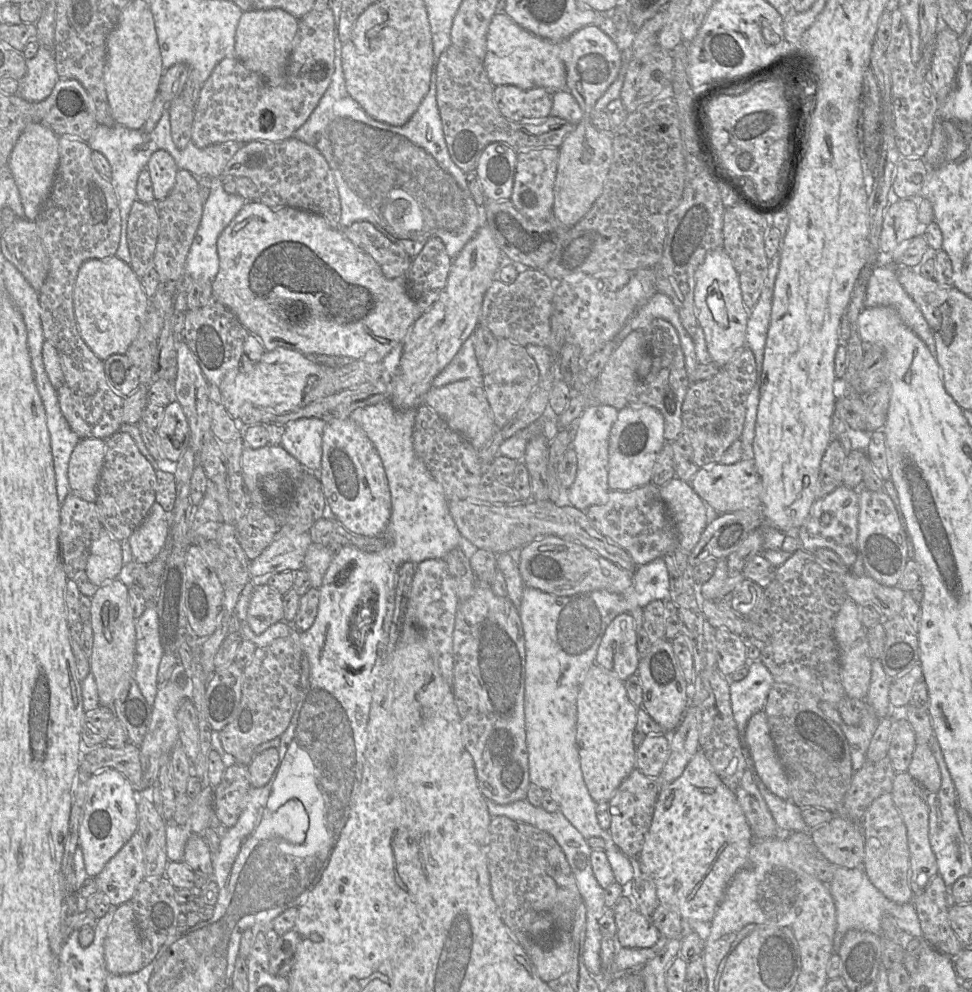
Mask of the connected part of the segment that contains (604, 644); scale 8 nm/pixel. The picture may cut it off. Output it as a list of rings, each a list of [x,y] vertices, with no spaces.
[[[630,613],[619,614],[606,628],[595,663],[625,682],[637,673],[639,661],[633,616]]]

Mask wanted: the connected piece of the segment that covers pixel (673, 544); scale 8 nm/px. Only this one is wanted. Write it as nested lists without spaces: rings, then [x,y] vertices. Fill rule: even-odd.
[[[653,483],[630,490],[609,492],[609,500],[604,505],[589,507],[586,514],[593,526],[606,538],[625,549],[637,566],[645,565],[666,554],[675,554],[679,549],[679,534],[675,522],[661,497],[659,487]]]

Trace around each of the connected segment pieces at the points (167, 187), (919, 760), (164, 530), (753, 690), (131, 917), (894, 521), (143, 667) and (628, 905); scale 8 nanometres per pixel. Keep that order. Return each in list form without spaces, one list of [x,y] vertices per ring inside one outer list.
[[[157,150],[150,157],[147,169],[150,173],[155,200],[160,201],[167,197],[174,187],[178,167],[167,151]]]
[[[916,744],[907,772],[926,792],[936,792],[941,785],[940,770],[929,744]]]
[[[154,502],[146,519],[128,539],[133,561],[139,564],[152,562],[168,545],[168,540],[168,513]]]
[[[761,661],[748,662],[747,665],[747,676],[730,683],[732,713],[741,740],[751,716],[764,711],[767,696],[774,683],[771,673]]]
[[[129,902],[116,911],[104,941],[106,969],[114,975],[136,973],[144,967],[142,945],[134,910]]]
[[[863,487],[859,492],[858,555],[862,557],[867,575],[884,586],[898,586],[899,579],[909,560],[907,534],[894,503],[883,491],[870,491]]]
[[[147,605],[136,620],[136,649],[134,679],[152,707],[159,689],[157,673],[165,654],[159,634],[159,621],[154,605]]]
[[[622,895],[613,907],[616,937],[623,948],[657,947],[662,939],[651,917],[642,915],[629,896]]]

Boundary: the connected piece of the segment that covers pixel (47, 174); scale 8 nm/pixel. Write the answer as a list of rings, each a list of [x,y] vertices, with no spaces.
[[[29,124],[16,142],[8,166],[18,187],[25,218],[35,221],[50,196],[59,164],[59,136],[48,126]]]

